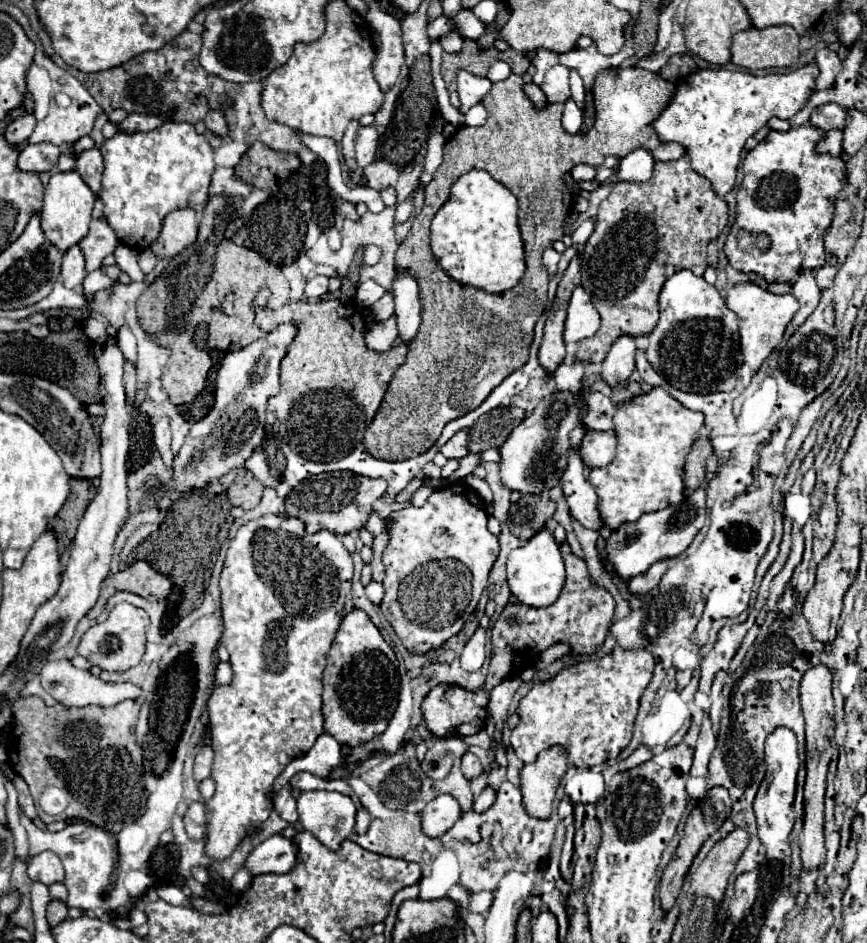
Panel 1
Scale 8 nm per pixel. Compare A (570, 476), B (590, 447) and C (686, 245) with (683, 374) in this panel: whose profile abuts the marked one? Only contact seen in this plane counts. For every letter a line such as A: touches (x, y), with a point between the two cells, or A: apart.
A: apart
B: apart
C: touches (661, 290)

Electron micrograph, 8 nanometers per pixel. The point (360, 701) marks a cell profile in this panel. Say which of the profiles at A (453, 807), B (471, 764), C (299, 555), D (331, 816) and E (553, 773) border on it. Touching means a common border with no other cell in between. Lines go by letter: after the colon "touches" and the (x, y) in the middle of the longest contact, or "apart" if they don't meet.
A: apart
B: apart
C: touches (324, 669)
D: apart
E: apart

